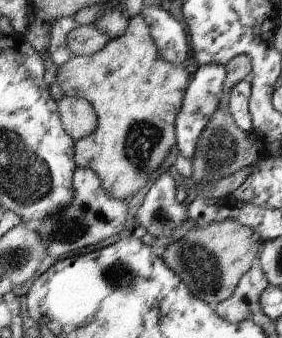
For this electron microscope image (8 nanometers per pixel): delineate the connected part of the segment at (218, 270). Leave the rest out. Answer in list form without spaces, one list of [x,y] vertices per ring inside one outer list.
[[[225,219],[207,227],[191,229],[183,239],[167,245],[161,259],[185,281],[193,295],[199,296],[209,306],[218,306],[232,298],[240,280],[257,264],[260,251],[259,235],[253,229],[235,219]]]

